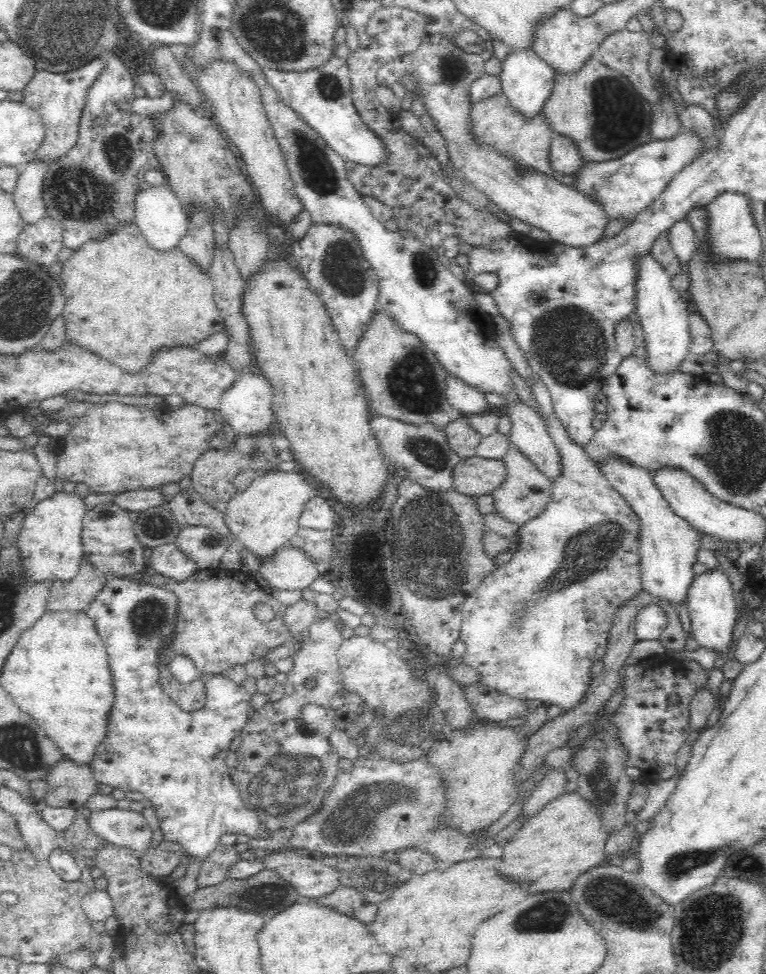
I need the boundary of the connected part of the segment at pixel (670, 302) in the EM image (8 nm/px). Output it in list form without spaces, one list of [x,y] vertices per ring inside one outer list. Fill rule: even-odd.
[[[651,256],[640,258],[636,314],[645,337],[646,363],[654,371],[676,371],[678,364],[690,356],[691,343],[688,304],[671,285],[671,278]]]

